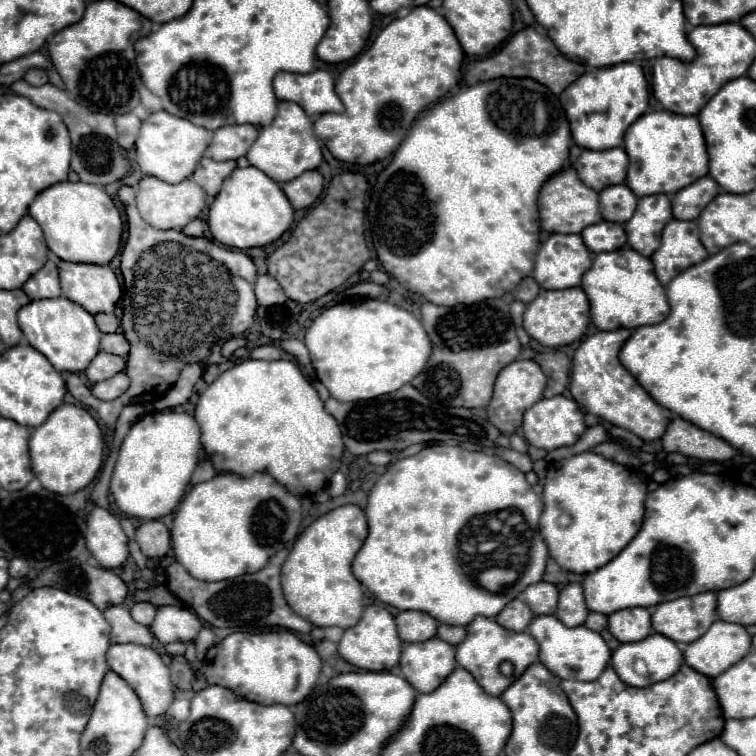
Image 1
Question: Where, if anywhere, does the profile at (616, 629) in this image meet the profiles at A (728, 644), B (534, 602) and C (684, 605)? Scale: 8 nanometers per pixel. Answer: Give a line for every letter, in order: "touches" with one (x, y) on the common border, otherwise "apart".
A: apart
B: apart
C: touches (650, 620)

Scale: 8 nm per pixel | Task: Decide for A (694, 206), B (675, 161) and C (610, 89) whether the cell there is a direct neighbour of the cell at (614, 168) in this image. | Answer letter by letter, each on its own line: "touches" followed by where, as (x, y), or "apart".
A: apart
B: touches (628, 162)
C: touches (602, 149)

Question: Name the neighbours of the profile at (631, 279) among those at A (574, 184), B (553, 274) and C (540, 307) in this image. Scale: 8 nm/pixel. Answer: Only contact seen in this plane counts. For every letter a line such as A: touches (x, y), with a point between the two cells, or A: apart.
A: apart
B: touches (586, 270)
C: touches (588, 302)

